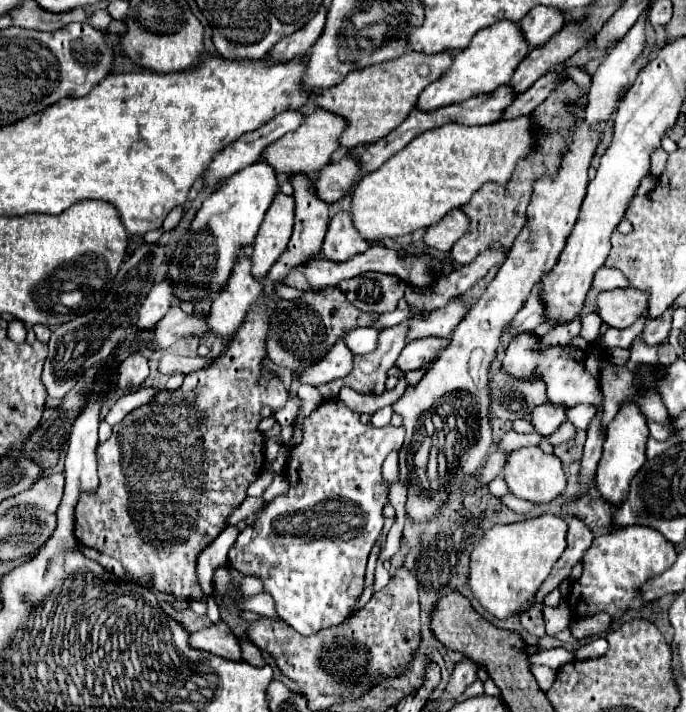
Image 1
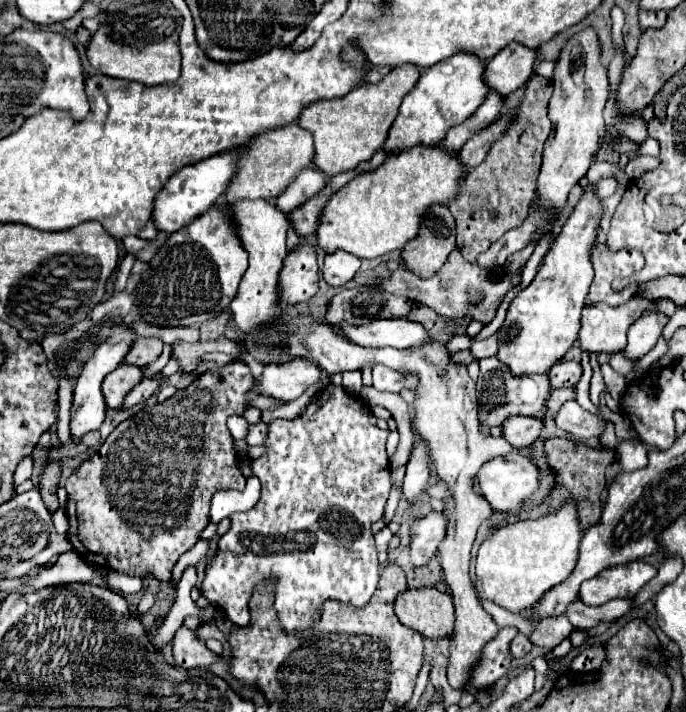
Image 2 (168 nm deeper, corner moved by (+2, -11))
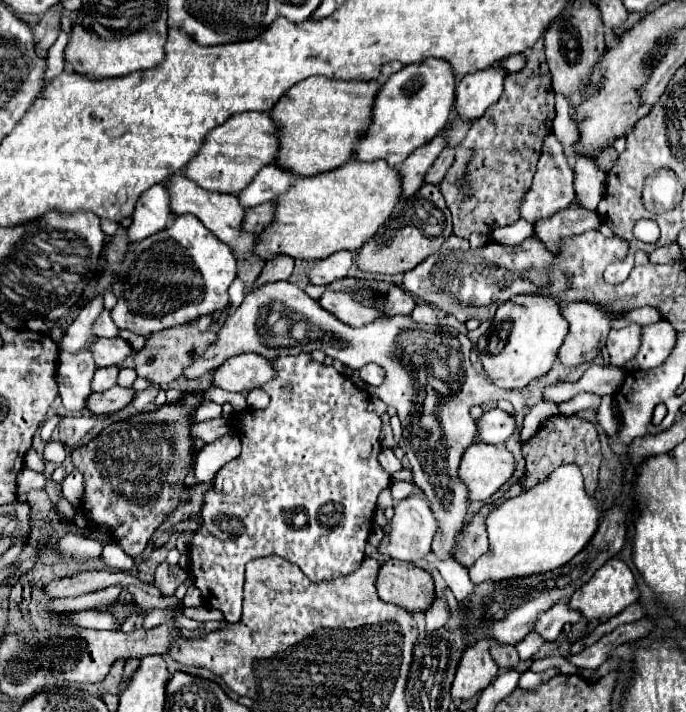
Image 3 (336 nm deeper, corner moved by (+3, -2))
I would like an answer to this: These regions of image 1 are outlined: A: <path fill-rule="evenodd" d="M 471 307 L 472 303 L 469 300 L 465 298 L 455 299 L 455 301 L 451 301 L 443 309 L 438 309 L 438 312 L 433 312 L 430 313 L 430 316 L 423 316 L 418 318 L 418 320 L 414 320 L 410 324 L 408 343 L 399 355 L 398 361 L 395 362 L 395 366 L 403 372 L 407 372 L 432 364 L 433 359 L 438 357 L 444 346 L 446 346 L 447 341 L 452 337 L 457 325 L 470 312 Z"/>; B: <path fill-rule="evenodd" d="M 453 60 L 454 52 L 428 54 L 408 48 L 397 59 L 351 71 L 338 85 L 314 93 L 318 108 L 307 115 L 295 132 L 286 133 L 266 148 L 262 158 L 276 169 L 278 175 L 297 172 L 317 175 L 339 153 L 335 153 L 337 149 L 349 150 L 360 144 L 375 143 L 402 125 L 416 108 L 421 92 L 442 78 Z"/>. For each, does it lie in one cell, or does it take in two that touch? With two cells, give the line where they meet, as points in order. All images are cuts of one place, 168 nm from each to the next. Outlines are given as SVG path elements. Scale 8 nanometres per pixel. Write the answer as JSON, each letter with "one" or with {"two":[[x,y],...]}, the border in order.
{"A":{"two":[[409,339],[432,335],[442,337],[446,341]]},"B":{"two":[[318,108],[322,107],[336,112],[347,122],[347,126],[339,138],[342,148]]}}

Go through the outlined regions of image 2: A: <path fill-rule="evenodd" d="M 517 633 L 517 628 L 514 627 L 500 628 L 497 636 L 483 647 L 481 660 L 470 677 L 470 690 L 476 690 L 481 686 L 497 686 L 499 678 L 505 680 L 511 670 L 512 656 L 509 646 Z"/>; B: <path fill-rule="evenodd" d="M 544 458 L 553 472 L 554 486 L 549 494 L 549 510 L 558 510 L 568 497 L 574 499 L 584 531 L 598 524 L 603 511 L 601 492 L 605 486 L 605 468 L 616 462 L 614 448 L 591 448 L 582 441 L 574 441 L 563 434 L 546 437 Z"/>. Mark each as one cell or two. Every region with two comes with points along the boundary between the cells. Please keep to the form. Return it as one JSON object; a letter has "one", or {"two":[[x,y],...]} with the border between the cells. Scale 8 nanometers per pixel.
{"A":"one","B":"one"}

